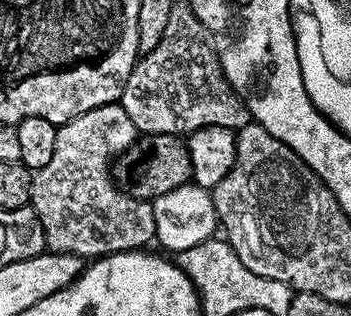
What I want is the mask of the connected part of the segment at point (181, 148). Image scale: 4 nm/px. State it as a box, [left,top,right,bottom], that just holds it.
[112,133,192,199]

